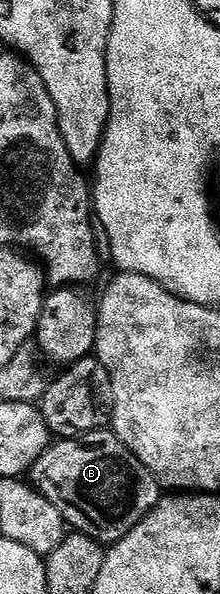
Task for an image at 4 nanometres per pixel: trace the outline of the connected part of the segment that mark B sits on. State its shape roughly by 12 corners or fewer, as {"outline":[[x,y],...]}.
{"outline":[[114,430],[29,472],[72,532],[120,543],[161,484]]}

